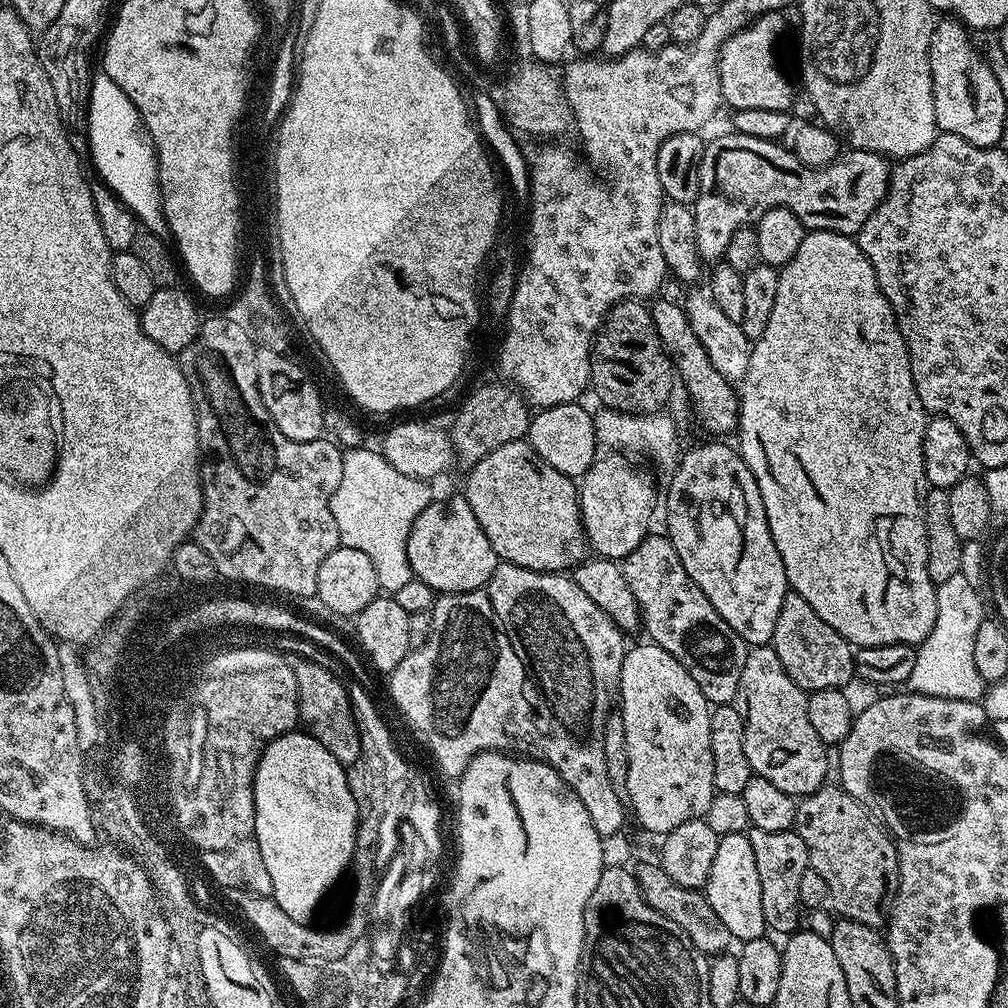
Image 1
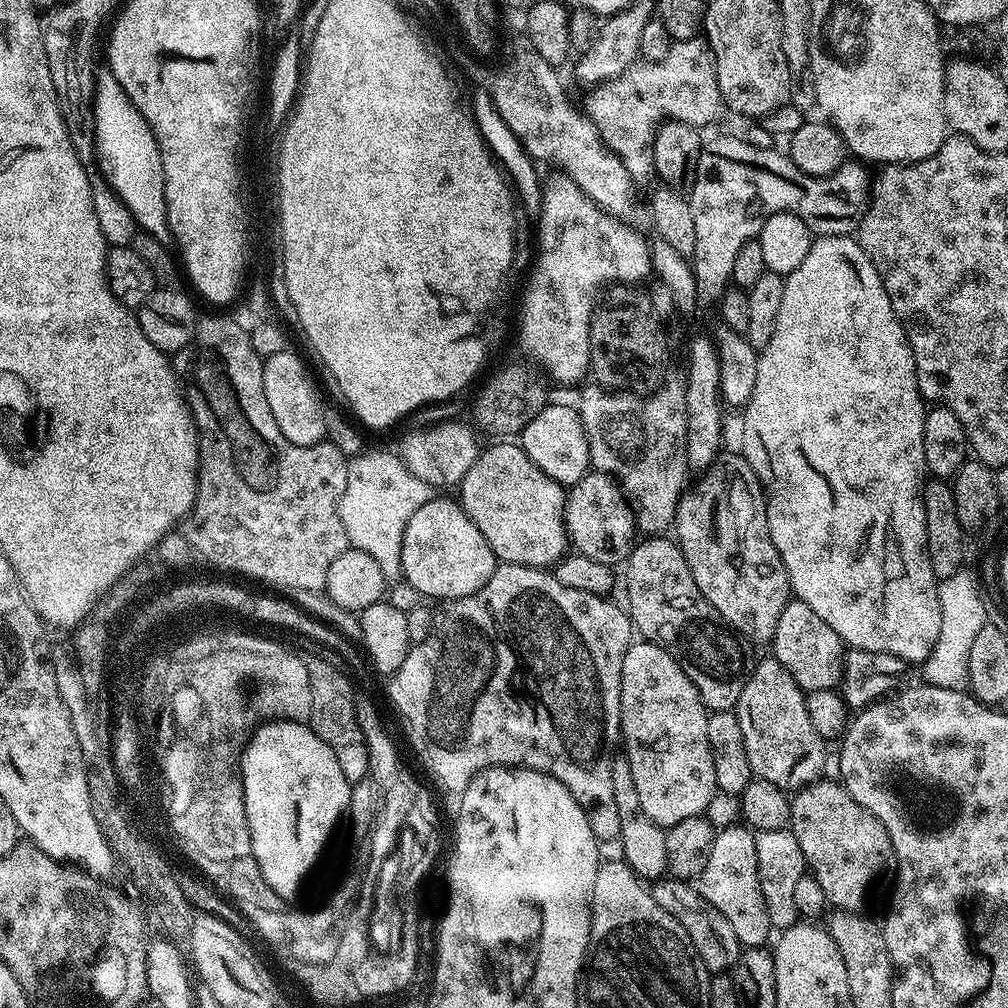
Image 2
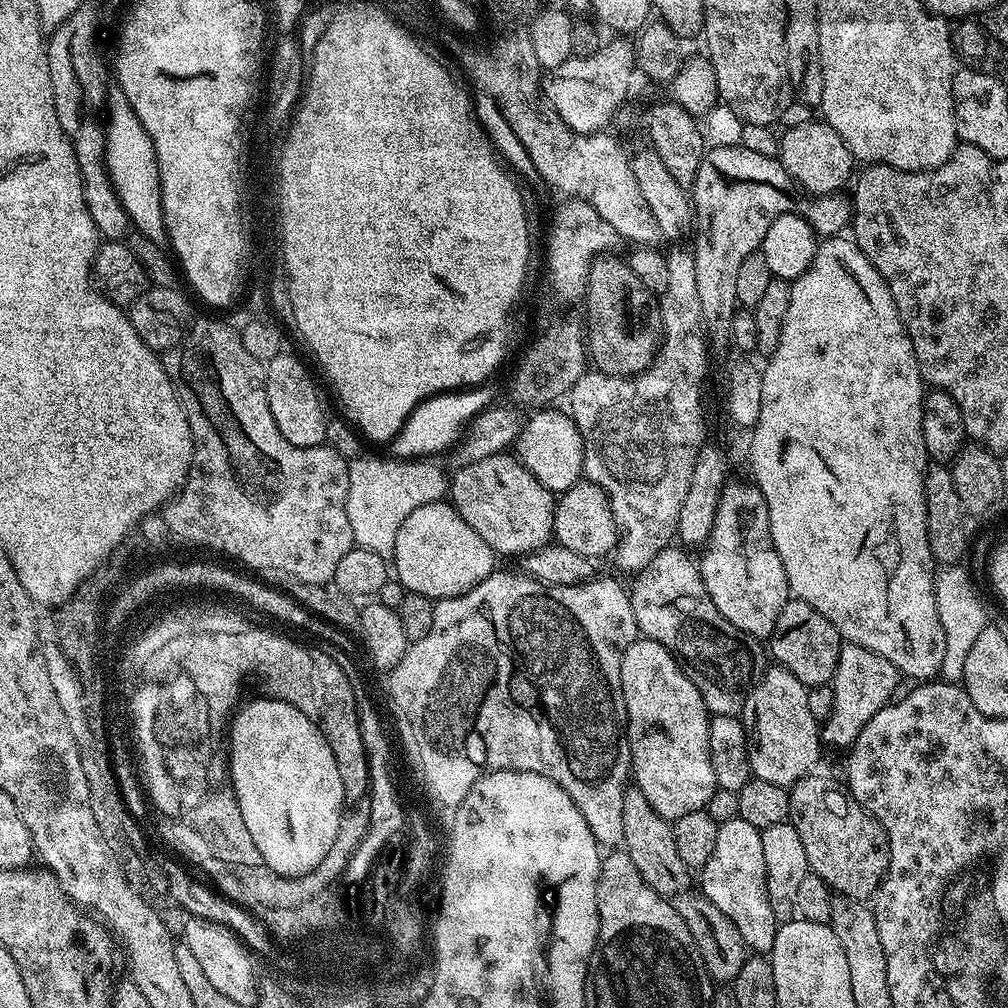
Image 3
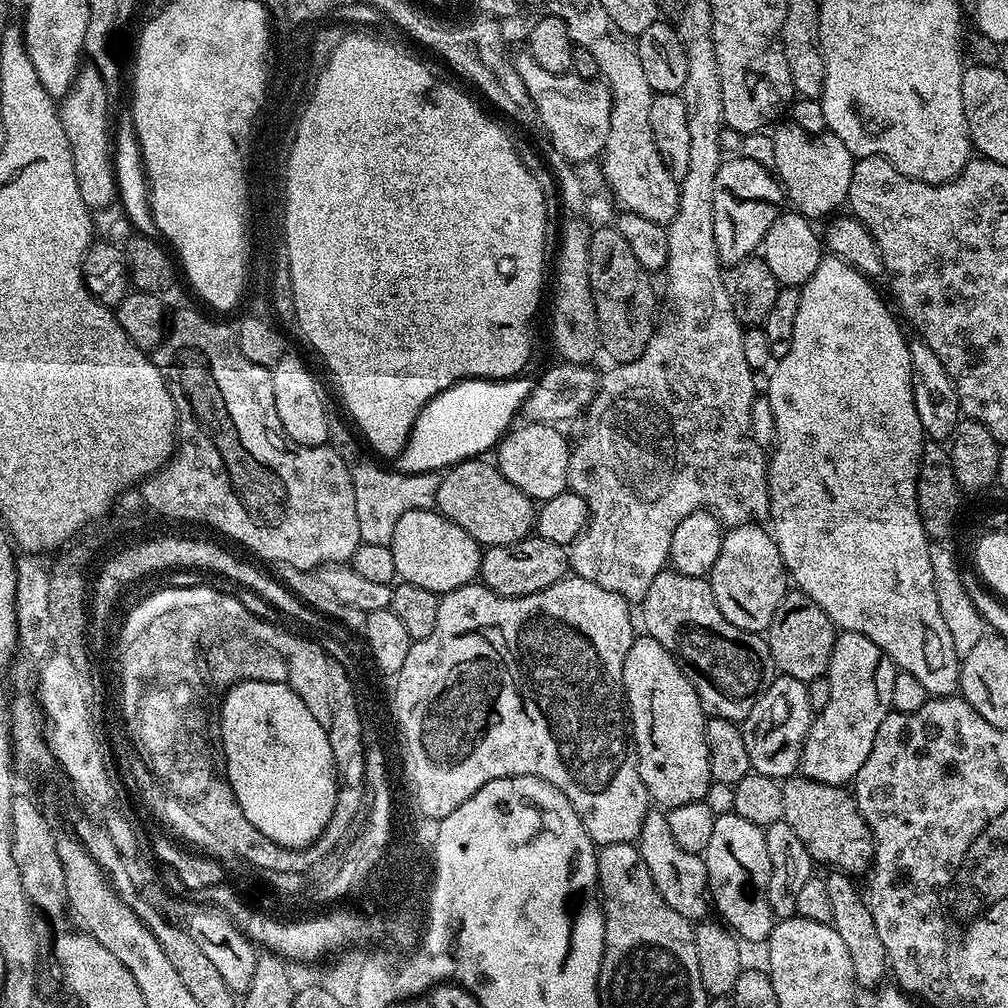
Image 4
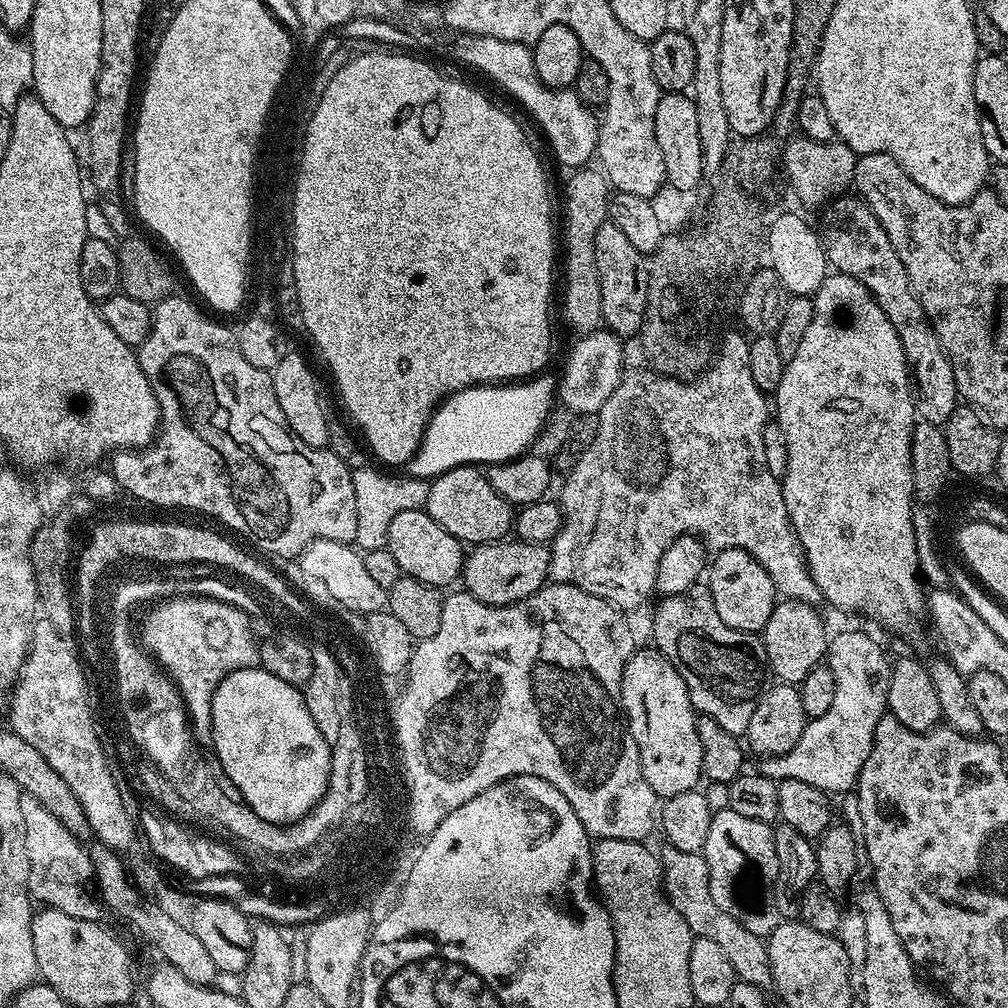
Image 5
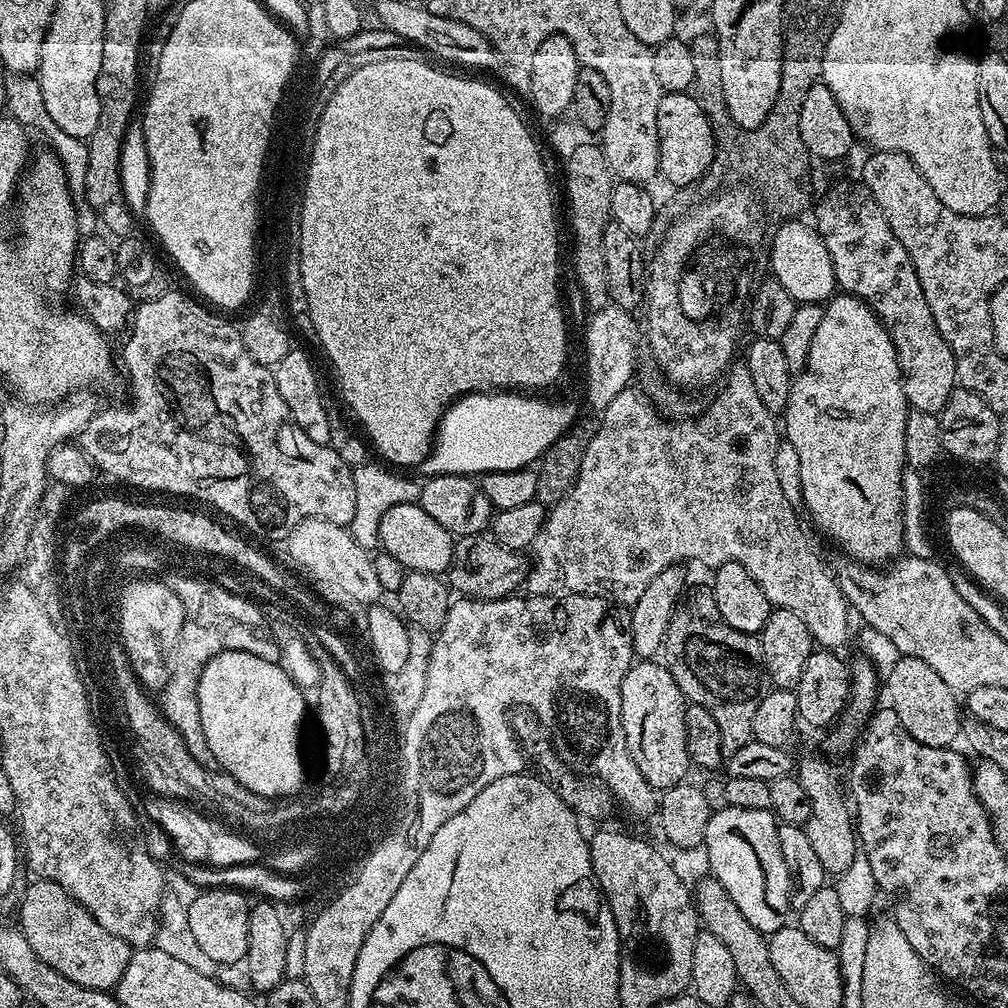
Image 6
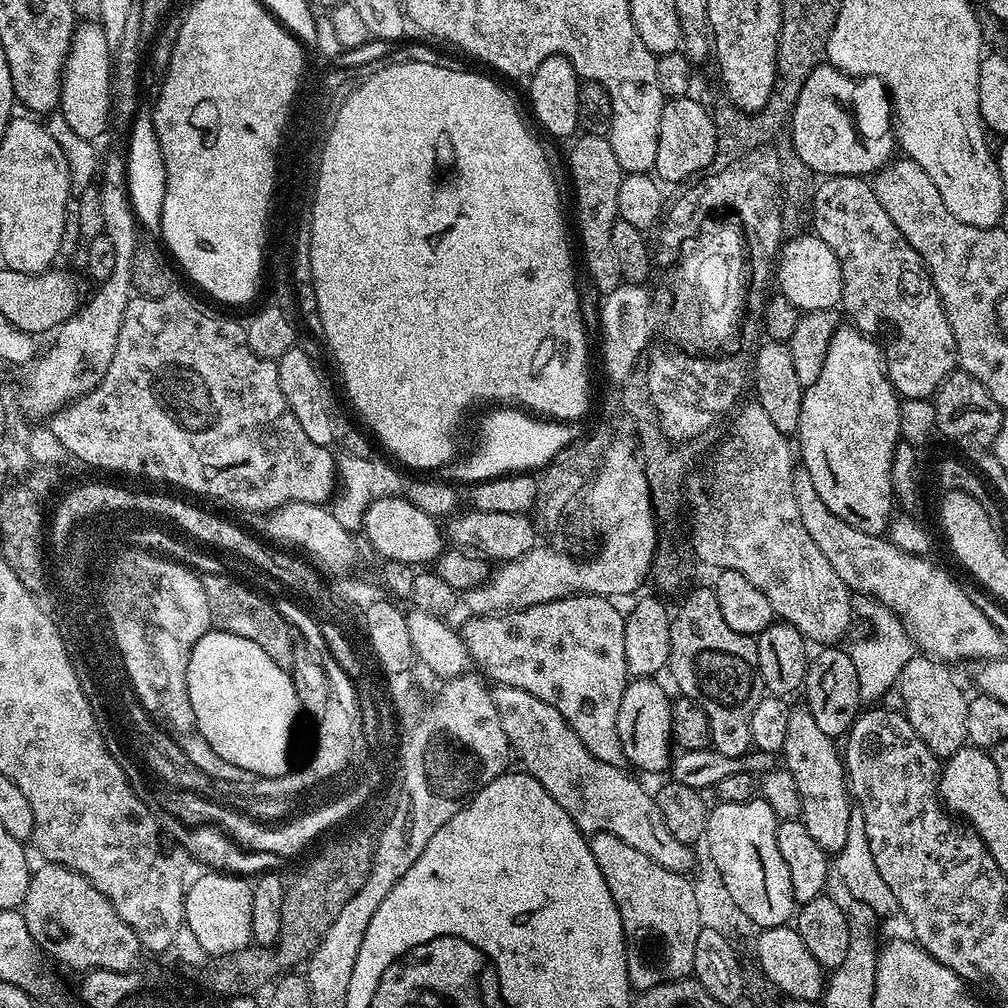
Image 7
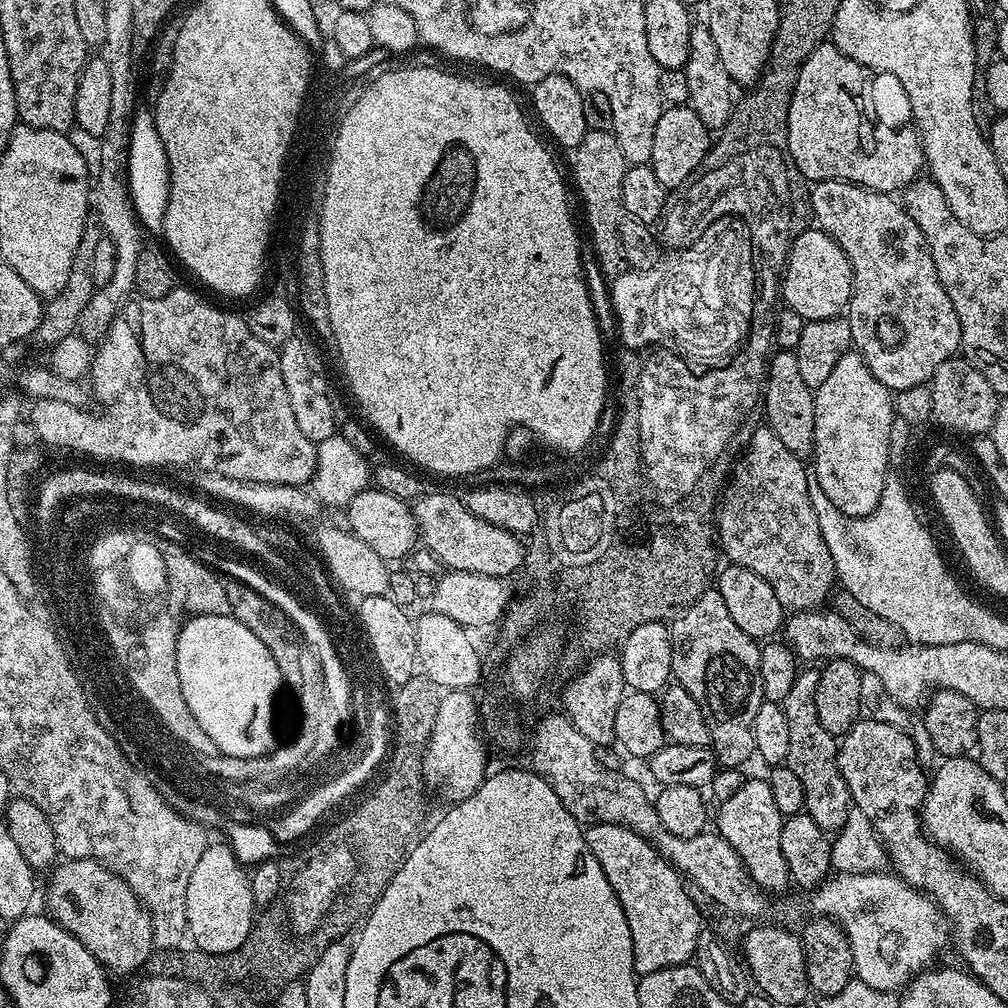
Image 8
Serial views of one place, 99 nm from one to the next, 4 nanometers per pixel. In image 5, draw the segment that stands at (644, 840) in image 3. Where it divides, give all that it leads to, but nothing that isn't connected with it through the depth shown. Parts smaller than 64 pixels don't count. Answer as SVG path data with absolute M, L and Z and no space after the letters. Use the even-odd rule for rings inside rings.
M671 846L665 849L665 852L659 853L664 893L674 910L682 914L686 926L690 926L693 937L710 938L710 942L720 947L730 961L730 966L734 966L737 980L750 982L750 986L758 986L765 990L771 989L772 971L767 943L761 937L750 934L750 930L746 930L742 922L730 918L730 914L723 912L718 902L714 902L710 894L710 874L703 855Z

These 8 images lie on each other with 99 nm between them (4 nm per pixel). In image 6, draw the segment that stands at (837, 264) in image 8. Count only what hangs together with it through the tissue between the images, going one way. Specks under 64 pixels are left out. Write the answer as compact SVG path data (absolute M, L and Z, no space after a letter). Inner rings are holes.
M803 219L788 220L782 224L775 233L770 236L770 256L772 252L771 275L801 304L824 304L837 291L836 275L834 266L830 262L830 254L822 242L822 238L811 223L803 224Z

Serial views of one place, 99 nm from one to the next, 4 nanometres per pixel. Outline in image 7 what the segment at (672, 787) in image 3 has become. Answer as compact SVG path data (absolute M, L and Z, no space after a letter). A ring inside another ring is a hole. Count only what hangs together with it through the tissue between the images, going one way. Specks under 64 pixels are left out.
M652 678L633 679L622 694L622 702L618 706L618 738L622 738L622 750L626 754L628 764L633 769L641 768L644 772L660 772L669 767L674 755L674 741L670 714L672 700L664 693L664 688Z

